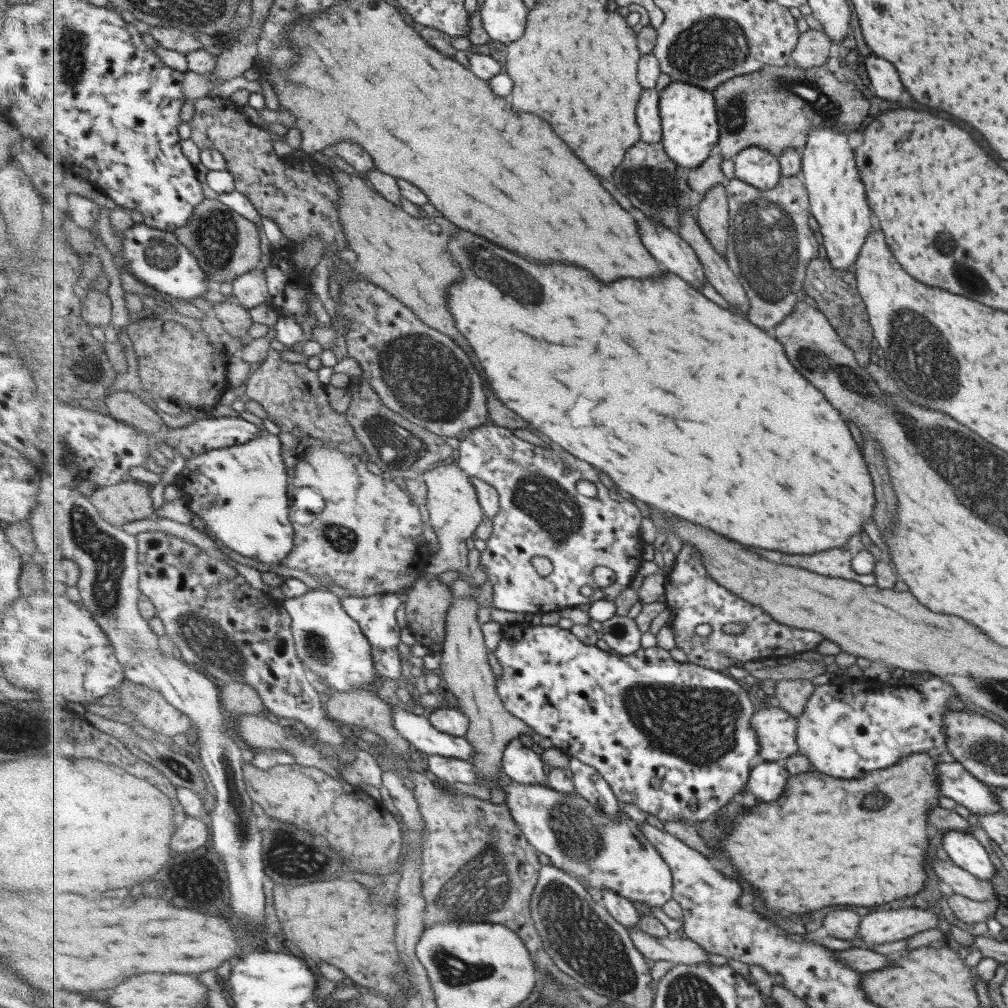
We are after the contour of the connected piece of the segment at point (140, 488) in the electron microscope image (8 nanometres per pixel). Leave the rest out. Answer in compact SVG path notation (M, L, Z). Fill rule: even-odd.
M127 479L111 487L97 487L89 497L107 522L121 526L156 515L151 489L149 484Z

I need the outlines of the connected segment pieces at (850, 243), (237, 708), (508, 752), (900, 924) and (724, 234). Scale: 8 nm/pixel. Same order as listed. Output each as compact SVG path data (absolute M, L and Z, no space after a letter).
M813 128L802 149L801 173L810 195L811 216L816 221L826 258L831 268L837 270L852 270L861 245L871 230L871 212L854 156L847 146L845 133L835 128Z
M235 681L221 684L221 704L225 711L238 715L257 714L267 710L259 691L249 683Z
M519 737L511 741L505 749L503 769L511 780L521 784L543 785L547 784L547 770L541 755L525 746Z
M915 906L907 910L873 911L863 915L856 936L861 937L861 946L869 949L873 944L895 942L935 928L937 922L939 918L933 911Z
M727 183L717 184L699 198L697 214L701 231L709 243L725 255L730 245L730 230L733 228Z

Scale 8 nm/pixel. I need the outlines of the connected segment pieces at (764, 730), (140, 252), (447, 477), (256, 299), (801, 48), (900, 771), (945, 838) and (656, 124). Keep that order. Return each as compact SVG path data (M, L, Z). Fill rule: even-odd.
M766 706L754 715L754 730L759 735L759 760L782 762L799 755L798 718L783 708Z
M138 220L122 237L125 266L141 282L157 292L163 292L176 299L193 300L210 297L216 289L216 282L207 281L207 274L199 266L199 260L191 254L190 248L177 240L174 233L151 228Z
M453 462L428 470L422 479L428 487L427 505L424 508L428 509L429 524L440 543L439 550L431 556L429 564L423 569L425 573L435 575L447 570L470 575L467 544L486 516L471 476L459 466L458 462Z
M262 268L252 270L250 273L242 274L232 283L232 292L238 299L239 304L249 310L270 300L270 290L267 275Z
M808 29L800 36L795 46L792 64L805 69L825 66L831 43L823 30Z
M915 752L899 758L899 762L889 768L867 773L859 780L839 780L815 770L791 775L787 792L777 802L761 802L749 814L735 820L723 842L723 850L775 910L787 908L805 914L831 904L873 906L918 894L927 880L921 862L929 846L925 814L937 806L940 796L935 764L927 753ZM767 828L769 840L779 840L779 846L767 846Z
M947 830L941 837L941 845L955 866L981 880L993 878L995 868L983 846L971 833Z
M647 90L643 102L639 102L639 128L643 130L643 142L647 144L662 143L664 129L660 114L660 93Z

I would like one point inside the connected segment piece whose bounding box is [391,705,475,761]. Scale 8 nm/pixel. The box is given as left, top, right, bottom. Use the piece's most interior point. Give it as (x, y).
(415, 726)

